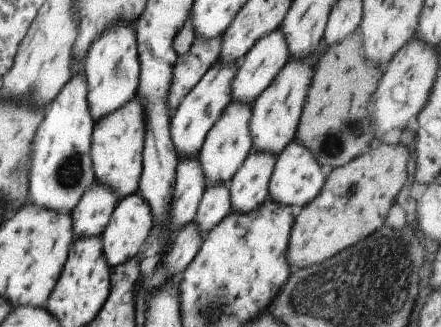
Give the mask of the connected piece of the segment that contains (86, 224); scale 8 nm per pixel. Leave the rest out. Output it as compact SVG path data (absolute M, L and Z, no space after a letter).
M94 179L70 212L74 238L100 235L118 201L110 186Z

